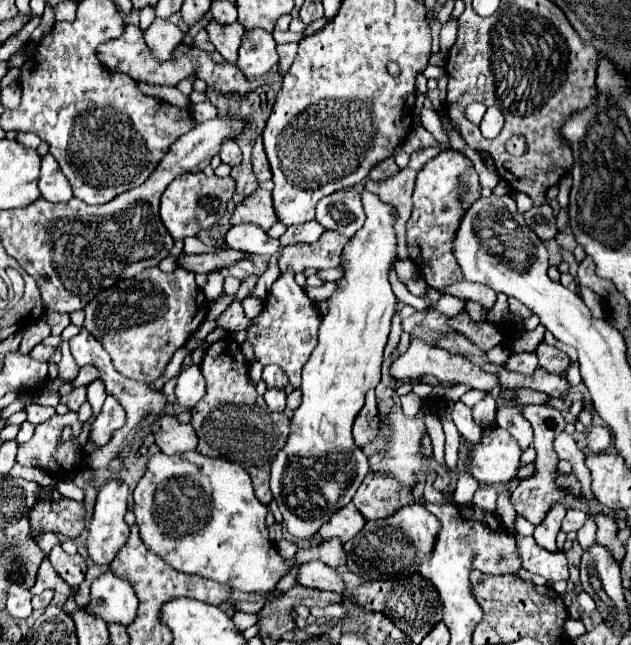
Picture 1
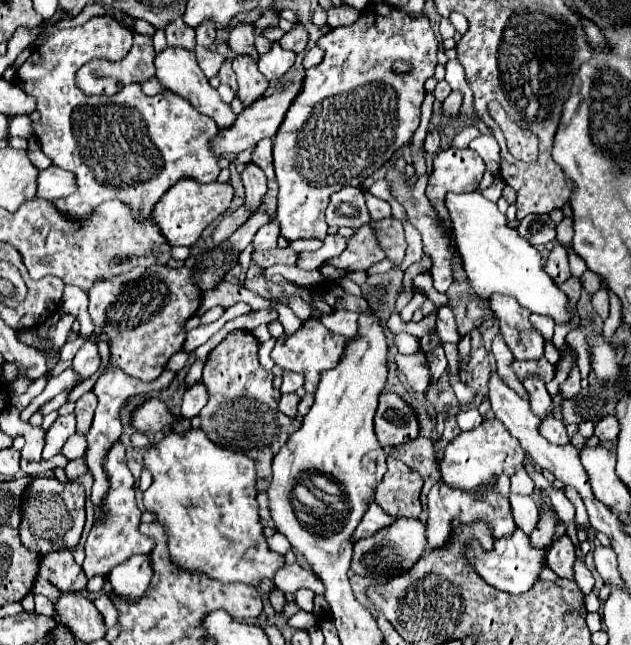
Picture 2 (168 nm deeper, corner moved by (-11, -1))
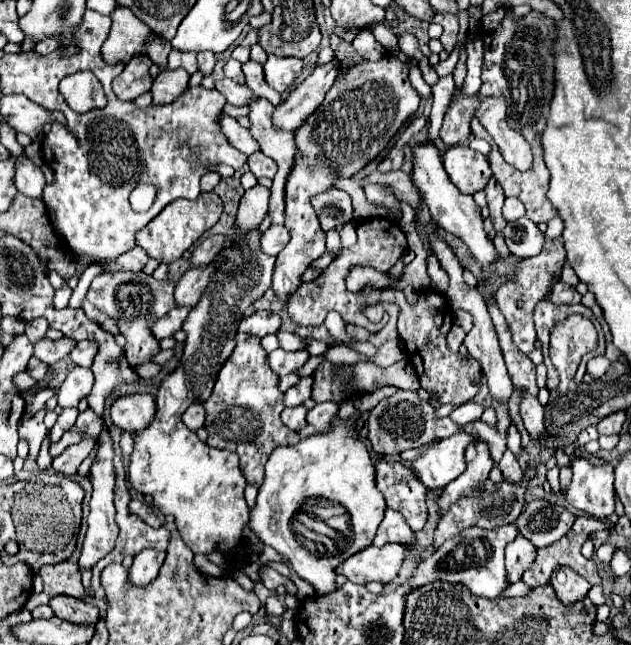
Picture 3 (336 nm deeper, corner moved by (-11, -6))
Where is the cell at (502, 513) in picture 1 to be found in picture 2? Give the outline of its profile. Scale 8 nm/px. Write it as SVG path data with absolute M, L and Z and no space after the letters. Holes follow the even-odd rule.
M522 468L522 470L518 470L512 478L512 494L526 494L526 496L530 496L532 492L534 492L534 482L532 482L532 478L528 476L528 472Z

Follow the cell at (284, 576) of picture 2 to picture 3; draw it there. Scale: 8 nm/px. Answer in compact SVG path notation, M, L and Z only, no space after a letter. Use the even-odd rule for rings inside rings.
M264 567L258 575L260 575L262 585L264 585L264 587L268 587L270 591L274 591L278 585L284 585L284 587L286 587L286 591L288 591L290 595L296 595L296 585L294 585L288 577L280 575L278 571L274 571L274 569L270 569L270 567Z

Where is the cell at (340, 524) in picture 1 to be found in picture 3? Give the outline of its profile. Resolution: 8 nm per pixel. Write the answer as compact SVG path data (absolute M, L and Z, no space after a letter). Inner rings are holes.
M386 509L386 517L382 521L382 525L378 527L374 545L386 545L386 543L400 543L406 547L412 547L416 543L416 533L408 527L406 519L392 509Z

